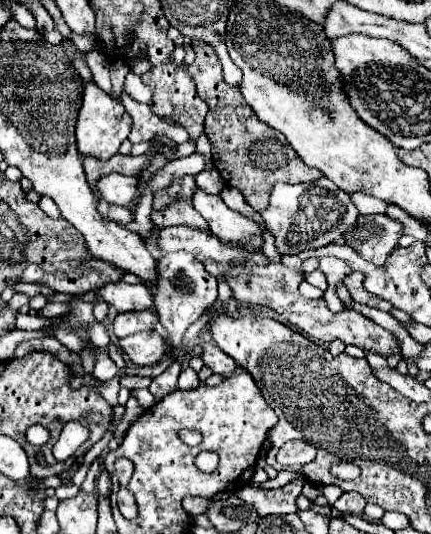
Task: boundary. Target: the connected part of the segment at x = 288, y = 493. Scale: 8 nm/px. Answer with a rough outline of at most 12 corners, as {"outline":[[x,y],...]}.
{"outline":[[298,476],[278,490],[242,486],[236,496],[260,516],[296,512],[306,480]]}

